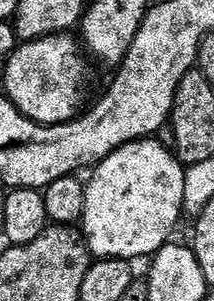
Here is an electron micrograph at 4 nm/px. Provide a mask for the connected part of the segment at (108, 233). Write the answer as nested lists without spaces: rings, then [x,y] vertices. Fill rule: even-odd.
[[[153,137],[143,138],[141,142],[129,142],[124,144],[119,150],[113,150],[112,153],[106,157],[102,162],[97,163],[93,167],[90,182],[86,186],[86,203],[84,204],[84,212],[82,213],[82,221],[80,223],[81,229],[86,236],[86,242],[90,245],[90,253],[95,259],[101,260],[104,258],[124,258],[127,260],[135,260],[134,258],[142,258],[153,256],[171,241],[170,233],[178,226],[178,221],[184,217],[184,186],[186,171],[181,162],[178,161],[173,149],[162,145],[161,142],[155,140]]]

